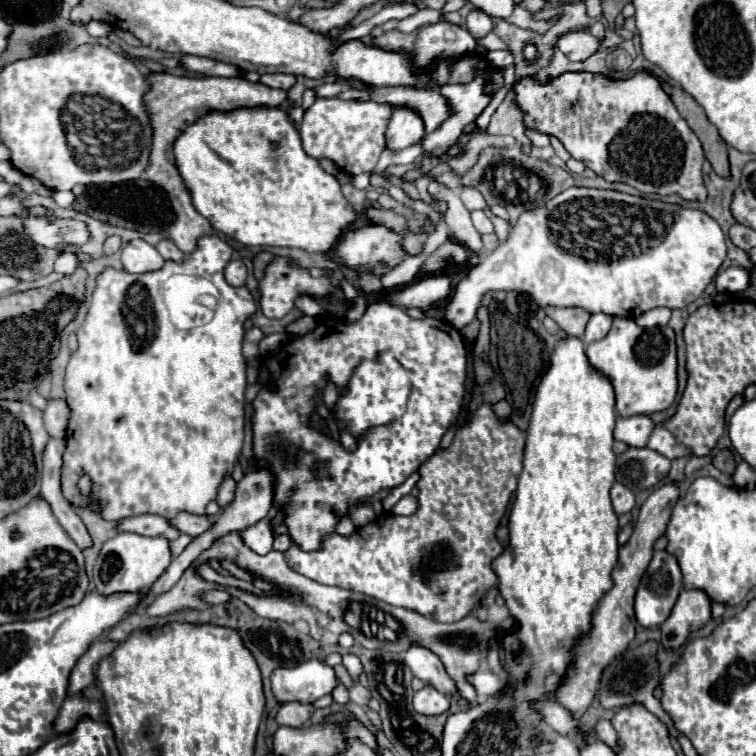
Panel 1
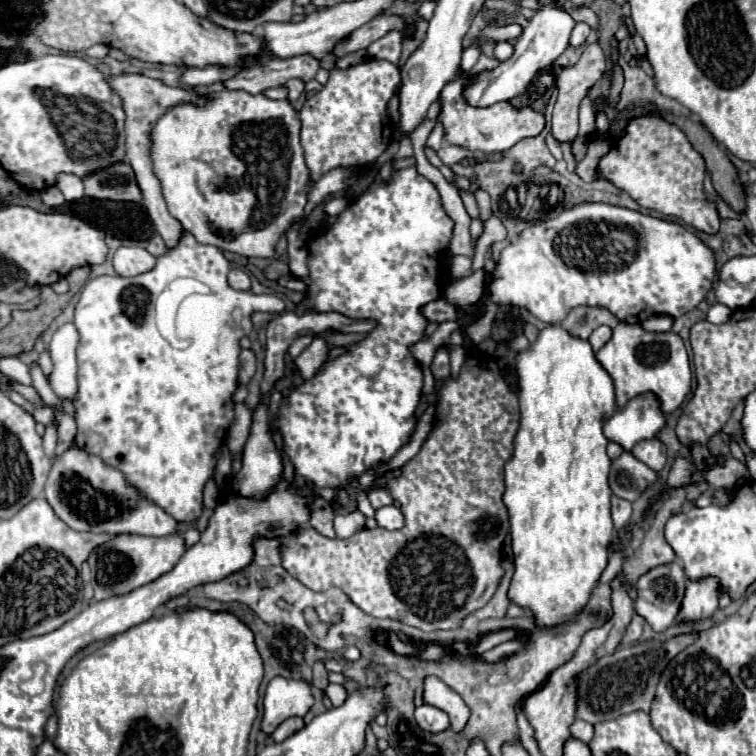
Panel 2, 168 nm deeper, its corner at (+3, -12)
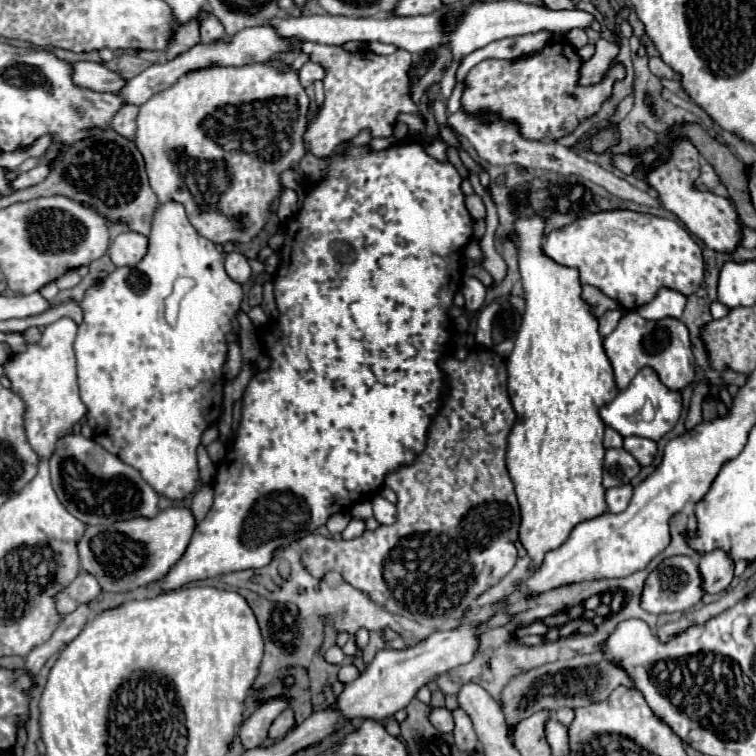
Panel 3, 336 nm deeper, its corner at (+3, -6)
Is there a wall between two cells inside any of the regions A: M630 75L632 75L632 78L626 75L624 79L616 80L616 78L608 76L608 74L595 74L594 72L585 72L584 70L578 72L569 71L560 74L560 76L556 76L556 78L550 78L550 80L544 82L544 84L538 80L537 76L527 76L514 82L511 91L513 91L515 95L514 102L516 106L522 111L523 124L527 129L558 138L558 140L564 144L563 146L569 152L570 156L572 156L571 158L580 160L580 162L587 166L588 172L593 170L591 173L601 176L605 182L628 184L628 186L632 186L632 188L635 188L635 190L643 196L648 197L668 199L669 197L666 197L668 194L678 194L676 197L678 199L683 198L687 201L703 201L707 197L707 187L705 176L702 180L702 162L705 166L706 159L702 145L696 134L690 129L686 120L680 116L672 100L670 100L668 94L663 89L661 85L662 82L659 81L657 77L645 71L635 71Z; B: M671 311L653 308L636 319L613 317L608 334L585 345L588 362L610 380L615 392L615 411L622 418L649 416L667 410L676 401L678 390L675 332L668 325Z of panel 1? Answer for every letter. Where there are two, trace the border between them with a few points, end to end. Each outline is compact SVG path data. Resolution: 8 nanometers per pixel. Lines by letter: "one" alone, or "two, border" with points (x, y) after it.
A: one
B: two, border (635, 319), (634, 321), (637, 324), (646, 328), (666, 325)

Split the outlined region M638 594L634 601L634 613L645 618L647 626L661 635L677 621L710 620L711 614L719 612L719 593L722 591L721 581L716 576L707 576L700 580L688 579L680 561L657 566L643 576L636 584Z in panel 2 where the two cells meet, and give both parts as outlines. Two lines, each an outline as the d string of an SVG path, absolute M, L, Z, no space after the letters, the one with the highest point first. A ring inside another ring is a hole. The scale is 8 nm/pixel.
M680 561L670 562L657 566L643 576L640 576L636 584L638 594L634 601L634 613L645 618L647 626L653 626L653 630L661 635L665 630L674 624L677 615L681 611L683 597L686 591L688 576Z
M707 576L700 580L688 579L683 597L681 611L676 621L710 620L711 614L719 612L719 593L722 591L721 581L716 576Z

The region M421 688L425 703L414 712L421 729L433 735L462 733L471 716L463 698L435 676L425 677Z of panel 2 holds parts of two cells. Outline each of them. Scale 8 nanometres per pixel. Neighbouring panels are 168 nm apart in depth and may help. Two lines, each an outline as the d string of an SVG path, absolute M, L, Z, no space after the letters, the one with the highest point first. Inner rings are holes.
M435 676L425 677L421 688L424 702L443 710L449 716L449 732L462 733L471 716L471 710L463 698Z
M423 703L423 705L416 707L414 715L417 724L422 730L426 730L427 733L438 735L449 732L449 716L443 710L435 708L435 706Z

